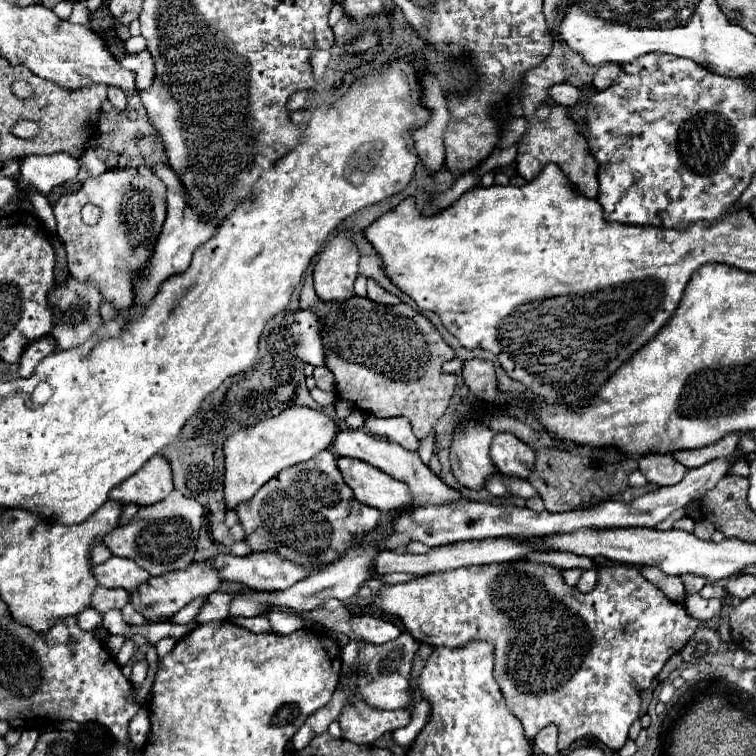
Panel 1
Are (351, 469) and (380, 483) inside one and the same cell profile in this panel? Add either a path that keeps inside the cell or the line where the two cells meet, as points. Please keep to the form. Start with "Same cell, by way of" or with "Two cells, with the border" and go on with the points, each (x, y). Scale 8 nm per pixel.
Same cell, by way of (366, 480)

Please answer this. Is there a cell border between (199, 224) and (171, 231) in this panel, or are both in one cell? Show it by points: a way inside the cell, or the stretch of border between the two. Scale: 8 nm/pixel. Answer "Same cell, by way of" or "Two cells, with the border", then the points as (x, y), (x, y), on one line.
Same cell, by way of (189, 235)

